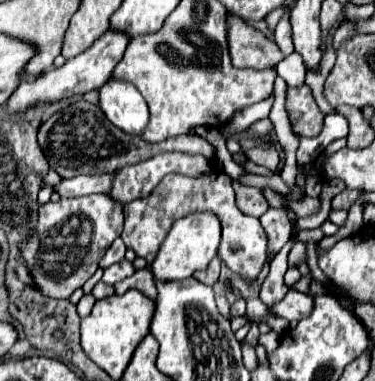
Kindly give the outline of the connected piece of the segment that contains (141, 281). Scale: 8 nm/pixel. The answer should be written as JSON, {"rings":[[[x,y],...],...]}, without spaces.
{"rings":[[[149,267],[135,271],[131,277],[115,283],[113,287],[115,287],[115,293],[117,293],[117,295],[123,295],[123,293],[129,291],[129,289],[139,289],[139,291],[143,291],[149,299],[153,299],[153,301],[157,299],[157,289],[155,289],[153,275],[151,275],[151,269],[149,269]]]}

